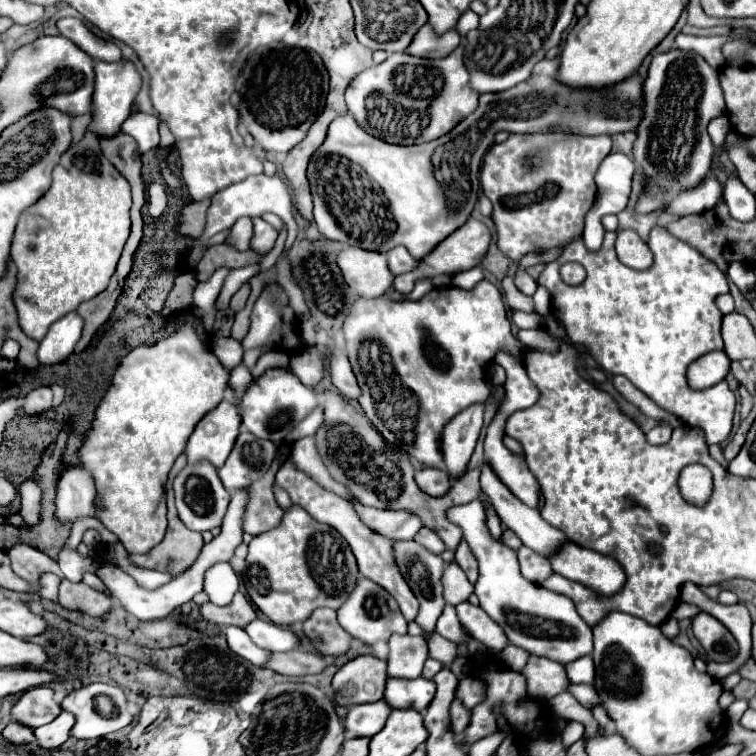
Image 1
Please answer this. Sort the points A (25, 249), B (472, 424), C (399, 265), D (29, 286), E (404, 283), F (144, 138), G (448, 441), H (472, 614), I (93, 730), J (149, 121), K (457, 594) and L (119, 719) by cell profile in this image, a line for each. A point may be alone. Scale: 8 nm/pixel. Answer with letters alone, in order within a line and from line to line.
A D
B G
C
E
F J
H
I L
K

